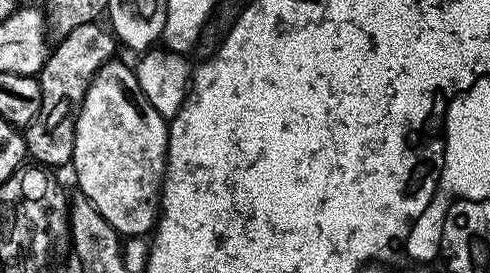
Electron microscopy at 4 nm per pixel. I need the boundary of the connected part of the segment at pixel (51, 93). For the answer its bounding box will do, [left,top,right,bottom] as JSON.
[24,21,119,167]

